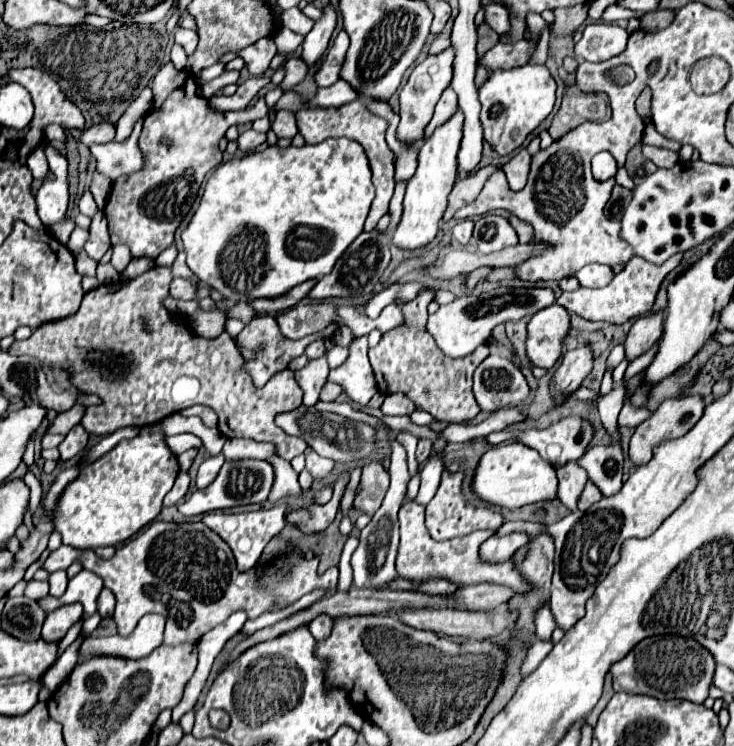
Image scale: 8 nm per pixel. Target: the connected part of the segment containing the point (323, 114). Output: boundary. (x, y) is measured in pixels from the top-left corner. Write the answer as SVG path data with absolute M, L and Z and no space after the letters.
M356 99L356 101L342 105L342 107L300 109L296 113L296 123L298 123L298 129L304 135L308 145L316 145L328 137L348 137L348 139L358 141L364 147L368 161L370 161L370 167L372 167L372 183L376 187L376 199L372 203L372 209L368 213L366 225L364 225L364 231L372 231L376 227L376 223L380 221L380 217L388 211L388 205L390 205L390 199L394 193L394 153L392 153L392 149L388 149L388 143L384 137L388 123L384 119L372 115L364 107L362 99Z

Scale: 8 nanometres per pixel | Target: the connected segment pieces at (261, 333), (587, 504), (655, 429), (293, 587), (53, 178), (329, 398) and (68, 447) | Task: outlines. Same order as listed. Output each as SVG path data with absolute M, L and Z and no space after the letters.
M256 317L252 323L248 323L248 325L242 329L242 333L236 337L236 343L238 343L238 347L244 347L244 349L248 349L248 351L254 353L254 359L244 361L244 371L252 377L252 381L254 381L256 387L262 387L274 373L286 369L288 363L290 363L290 359L302 355L304 349L306 349L312 341L316 341L316 339L326 339L326 337L334 335L336 331L338 331L338 323L332 323L332 325L328 325L328 329L324 329L324 333L308 335L308 337L304 337L304 339L296 339L296 341L294 341L294 339L286 339L286 337L280 333L278 323L276 323L274 317Z
M588 481L588 483L586 483L584 493L582 493L580 501L578 501L578 509L580 509L580 511L590 509L590 507L592 507L596 501L600 501L600 499L602 499L600 489L596 489L596 485L592 485L592 481Z
M688 395L688 397L676 397L676 399L666 399L644 423L636 427L636 433L630 439L630 461L634 465L646 465L652 459L652 451L656 445L664 441L672 441L678 437L684 437L702 417L704 413L704 401L700 395Z
M152 521L144 533L122 545L112 559L100 559L92 549L62 545L50 553L44 561L44 569L50 573L68 569L74 561L102 577L104 587L114 591L118 635L128 637L146 613L160 613L166 617L164 643L172 647L198 643L206 631L224 623L236 611L246 611L248 619L256 619L270 611L276 601L280 607L288 607L314 589L324 589L324 597L330 597L330 593L338 589L338 567L334 565L320 575L316 565L308 561L296 545L266 565L254 565L242 573L236 569L236 559L228 543L204 523Z
M50 143L44 145L44 153L50 165L50 179L46 179L44 185L38 189L36 203L40 219L46 225L54 225L68 217L68 161Z
M326 382L322 388L319 399L324 402L333 402L342 392L340 385Z
M82 425L72 427L72 431L64 437L62 445L58 447L60 459L72 459L72 457L80 455L86 449L86 443L88 443L88 433L84 431L84 427Z

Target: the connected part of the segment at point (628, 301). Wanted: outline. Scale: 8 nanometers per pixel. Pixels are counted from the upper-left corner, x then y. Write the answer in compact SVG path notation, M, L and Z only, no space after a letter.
M680 255L670 257L666 263L662 265L652 265L650 261L644 261L640 257L632 257L624 269L620 273L616 273L616 277L610 281L610 285L602 287L602 289L586 289L580 287L578 291L570 291L570 293L562 293L557 299L559 305L564 305L568 311L577 315L582 315L588 321L610 321L610 323L624 323L628 319L646 315L652 311L652 305L656 301L656 293L660 289L662 279L680 263Z

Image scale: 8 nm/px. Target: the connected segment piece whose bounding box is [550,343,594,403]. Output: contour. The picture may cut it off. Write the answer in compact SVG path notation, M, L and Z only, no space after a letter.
M590 343L566 351L550 381L550 391L554 399L558 403L564 403L564 397L582 385L586 375L592 371L592 365L594 365L594 355Z

